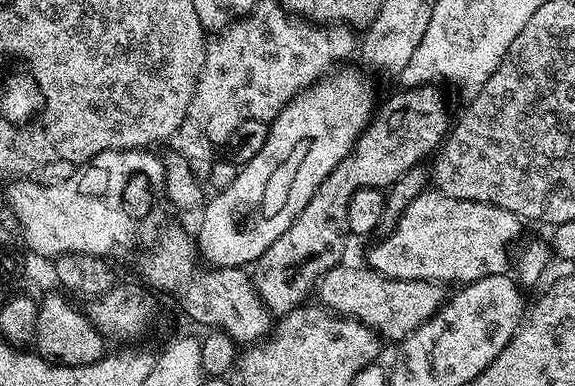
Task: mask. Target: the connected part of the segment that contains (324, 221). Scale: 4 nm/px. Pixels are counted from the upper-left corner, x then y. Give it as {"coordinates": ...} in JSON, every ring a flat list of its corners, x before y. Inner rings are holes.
{"coordinates":[[433,83,418,85,415,89,402,88,401,93,387,98,382,105,380,102,372,121,354,143,353,150,337,164,331,175,327,175,327,179,323,179,323,183,319,183,315,195,311,195,307,207,303,207,295,223,291,223,291,227,287,227,287,231,283,231,283,235,279,235,279,239,275,239,271,247,267,247,267,251,263,251,261,258,252,266,251,276,261,302,270,314,284,315,298,308,306,300,304,297,318,288,321,278,332,268,342,264,341,237,350,236,347,211,351,207,351,195,355,195,355,191,388,190,405,172,411,171,414,166,420,166,424,157,428,158,445,140,451,128,451,117,449,121,445,97,437,89,440,88]]}

